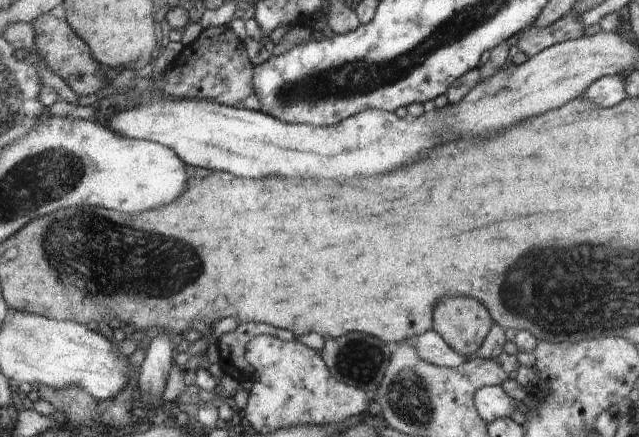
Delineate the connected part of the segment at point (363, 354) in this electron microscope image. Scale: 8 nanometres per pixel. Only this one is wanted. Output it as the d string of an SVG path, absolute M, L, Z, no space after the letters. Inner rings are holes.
M349 333L339 339L325 337L325 347L319 355L323 357L323 363L331 371L331 376L340 383L349 387L355 387L369 393L376 393L385 371L390 363L392 347L379 340L377 337L369 337L363 333Z

